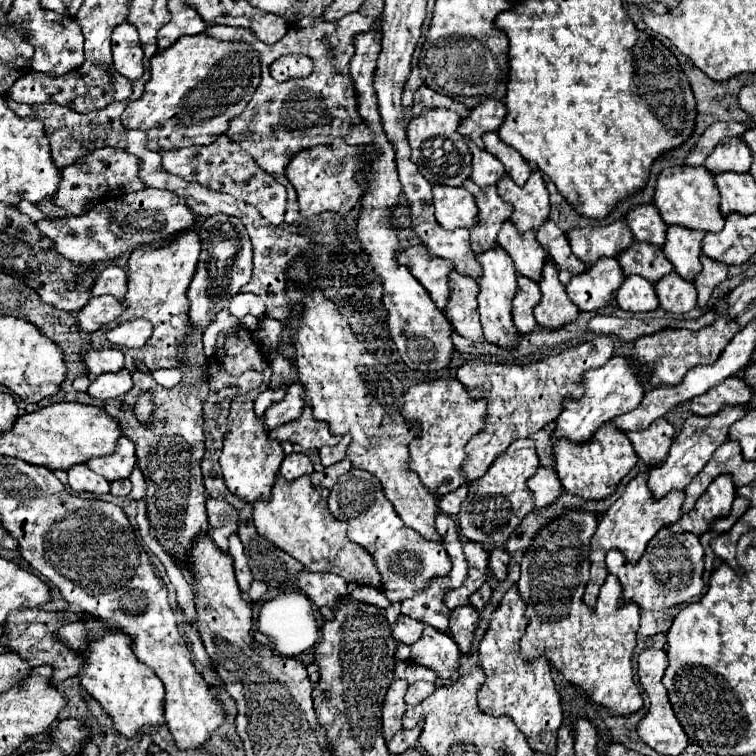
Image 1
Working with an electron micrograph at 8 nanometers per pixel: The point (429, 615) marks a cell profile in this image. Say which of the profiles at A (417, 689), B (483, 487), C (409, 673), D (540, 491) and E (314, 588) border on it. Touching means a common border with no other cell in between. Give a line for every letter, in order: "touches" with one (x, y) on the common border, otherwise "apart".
A: apart
B: touches (457, 527)
C: apart
D: apart
E: apart

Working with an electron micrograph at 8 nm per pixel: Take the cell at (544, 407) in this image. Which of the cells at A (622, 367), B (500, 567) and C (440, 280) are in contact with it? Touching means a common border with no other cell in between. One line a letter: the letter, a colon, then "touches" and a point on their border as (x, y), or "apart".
A: touches (582, 389)
B: apart
C: apart

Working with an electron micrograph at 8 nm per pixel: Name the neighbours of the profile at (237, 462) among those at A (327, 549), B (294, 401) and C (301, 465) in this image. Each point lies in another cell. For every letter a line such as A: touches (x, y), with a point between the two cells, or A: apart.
A: touches (270, 493)
B: touches (263, 424)
C: touches (280, 465)

